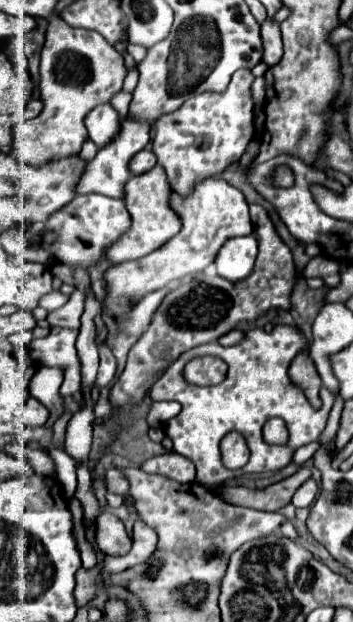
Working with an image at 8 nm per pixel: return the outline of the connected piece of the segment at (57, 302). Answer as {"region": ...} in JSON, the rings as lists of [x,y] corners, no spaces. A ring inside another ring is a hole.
{"region":[[[59,290],[57,292],[51,292],[51,294],[47,294],[47,298],[43,298],[43,302],[39,304],[41,308],[45,308],[45,310],[57,310],[57,308],[61,308],[65,302],[69,300],[69,296],[65,296],[65,294],[61,294]]]}

